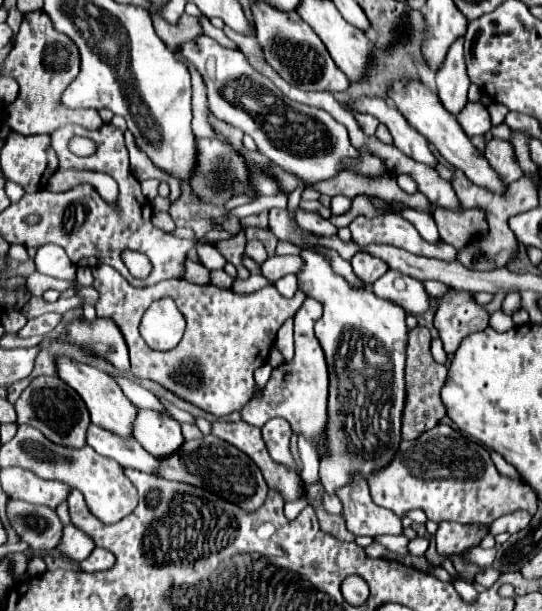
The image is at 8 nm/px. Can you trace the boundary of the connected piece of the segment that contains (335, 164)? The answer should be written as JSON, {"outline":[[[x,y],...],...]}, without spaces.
{"outline":[[[201,36],[195,42],[183,44],[179,48],[179,54],[203,74],[213,116],[253,136],[261,154],[265,154],[285,172],[305,182],[299,184],[288,196],[287,210],[294,222],[295,208],[301,200],[301,192],[307,186],[329,180],[343,172],[345,158],[361,160],[361,154],[351,146],[347,128],[343,124],[339,124],[321,108],[311,108],[283,96],[283,92],[267,76],[259,74],[241,52],[223,48],[209,36]]]}

